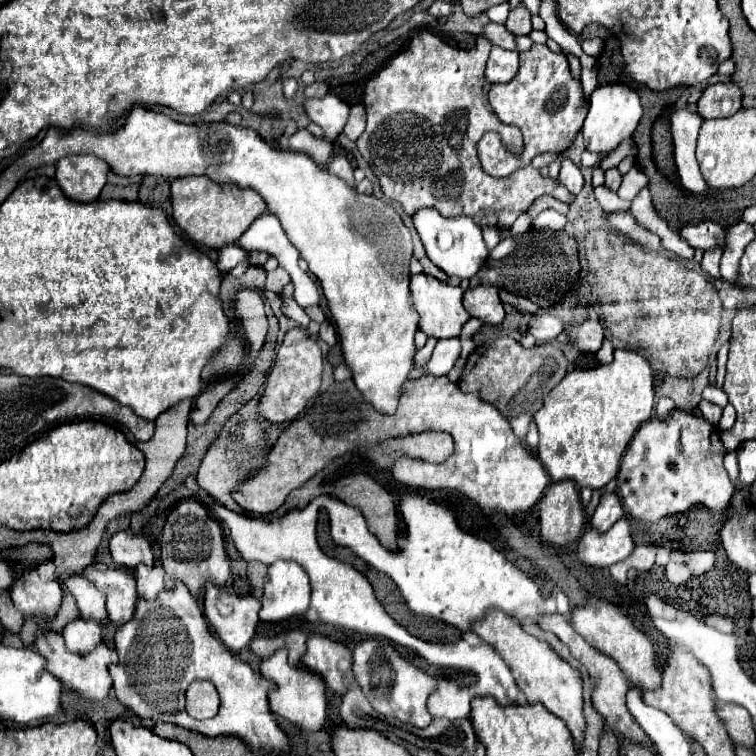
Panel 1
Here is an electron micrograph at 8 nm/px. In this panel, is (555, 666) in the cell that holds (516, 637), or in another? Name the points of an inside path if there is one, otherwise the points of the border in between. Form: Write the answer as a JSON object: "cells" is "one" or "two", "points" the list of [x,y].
{"cells":"one","points":[[538,653]]}

